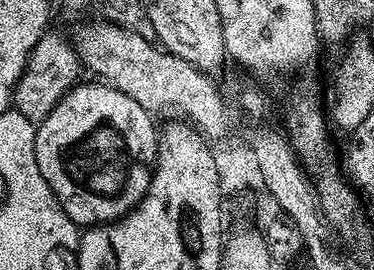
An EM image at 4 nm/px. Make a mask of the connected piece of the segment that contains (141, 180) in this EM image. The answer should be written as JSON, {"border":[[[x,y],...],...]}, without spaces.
{"border":[[[78,83],[63,95],[63,99],[37,125],[35,135],[35,163],[43,171],[43,179],[51,187],[55,199],[67,211],[78,227],[108,225],[126,217],[143,199],[153,178],[157,159],[158,126],[154,118],[131,95],[125,95],[113,85]]]}

